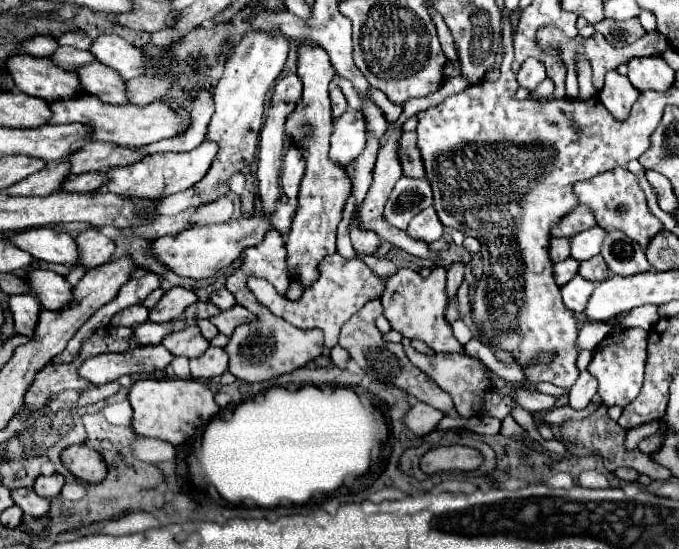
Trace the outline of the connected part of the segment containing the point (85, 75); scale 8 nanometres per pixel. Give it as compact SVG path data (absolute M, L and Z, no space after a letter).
M91 61L87 63L87 67L79 67L75 73L79 75L79 83L85 89L85 93L95 95L103 103L111 103L111 105L127 103L125 81L113 69L103 67L97 61Z

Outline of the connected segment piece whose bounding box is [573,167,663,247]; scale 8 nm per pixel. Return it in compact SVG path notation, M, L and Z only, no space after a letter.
M623 167L601 173L589 181L579 181L575 183L573 189L579 203L585 203L593 209L599 227L603 227L605 231L623 231L629 239L637 241L641 247L645 247L663 229L663 223L649 211L645 193L639 187L637 177Z

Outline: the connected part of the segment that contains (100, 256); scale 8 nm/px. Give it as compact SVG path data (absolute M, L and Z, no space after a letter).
M95 227L87 229L85 233L79 233L75 237L75 243L79 247L79 265L83 265L85 269L105 265L115 249L113 241Z

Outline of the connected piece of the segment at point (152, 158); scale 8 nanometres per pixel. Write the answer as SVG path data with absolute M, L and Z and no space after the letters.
M203 141L189 153L155 153L143 157L139 163L123 165L123 167L109 167L105 173L107 183L95 189L95 193L115 193L121 197L139 197L139 199L161 199L179 191L193 187L197 181L203 179L207 173L211 159L217 153L217 143Z

